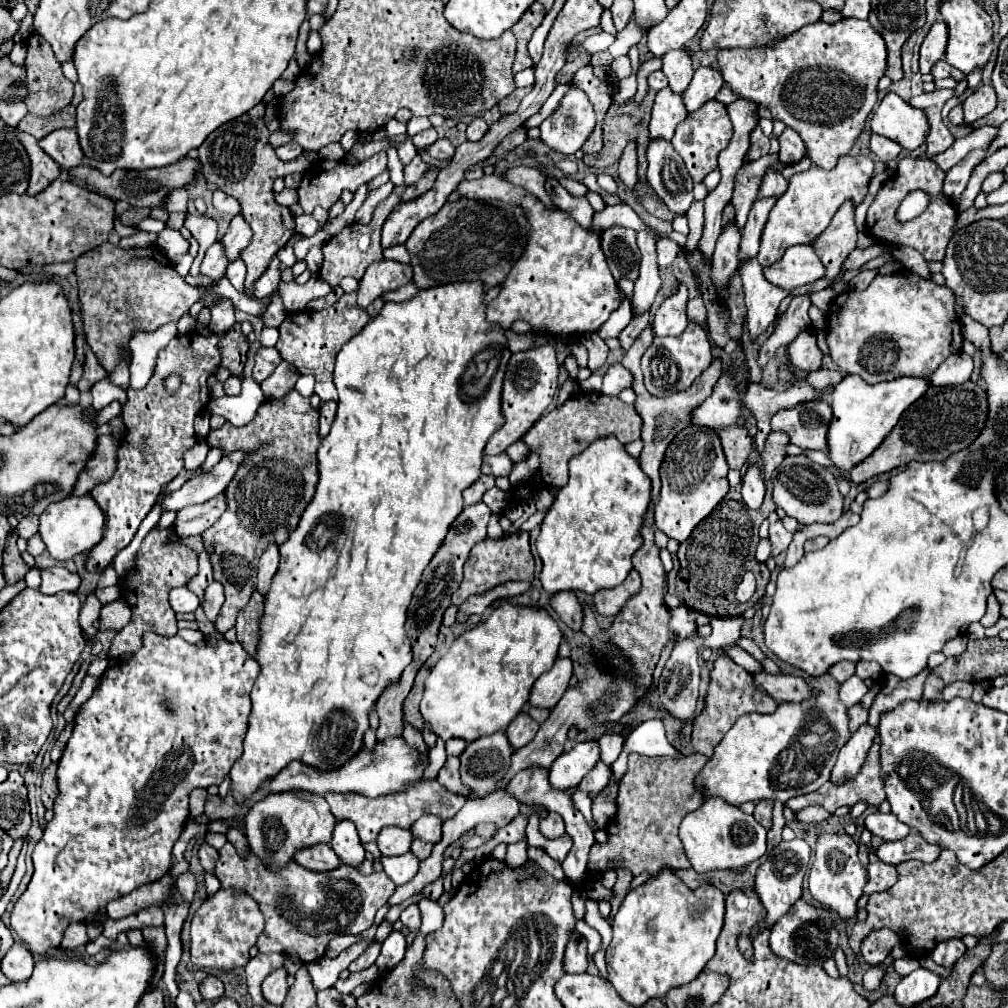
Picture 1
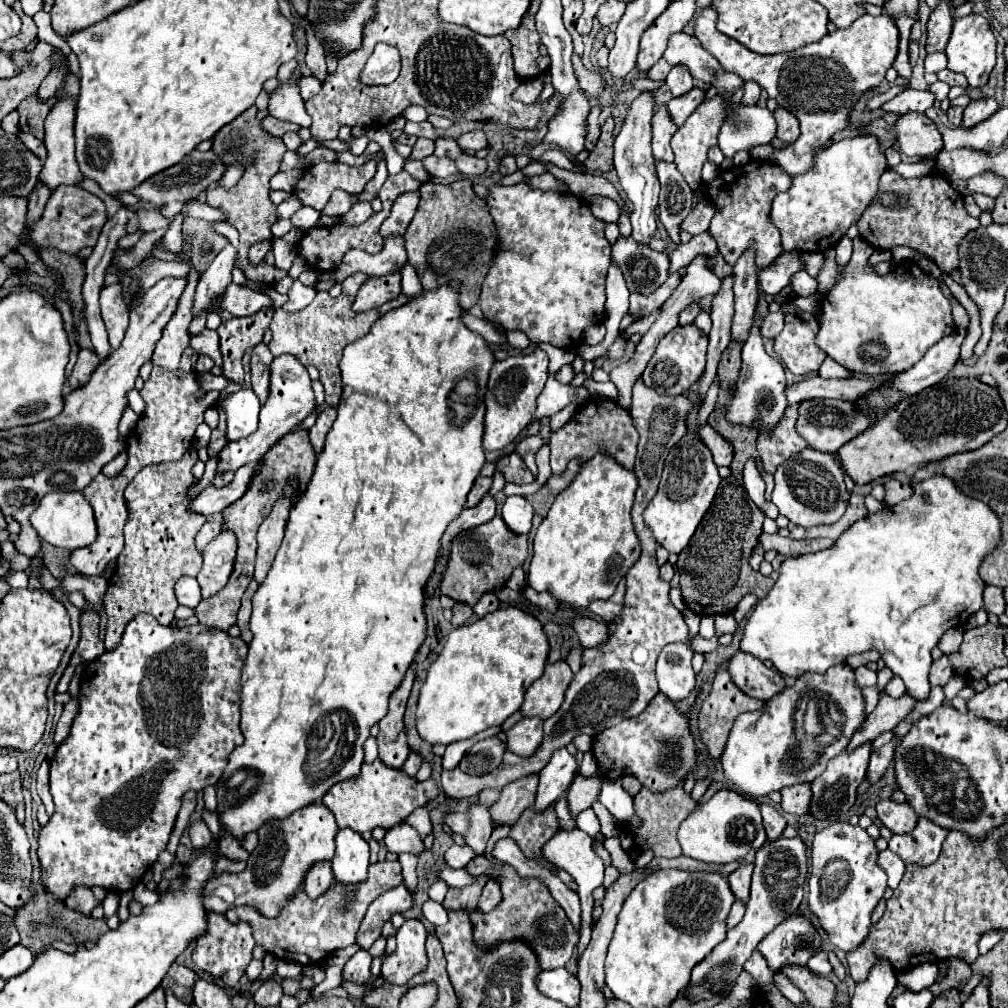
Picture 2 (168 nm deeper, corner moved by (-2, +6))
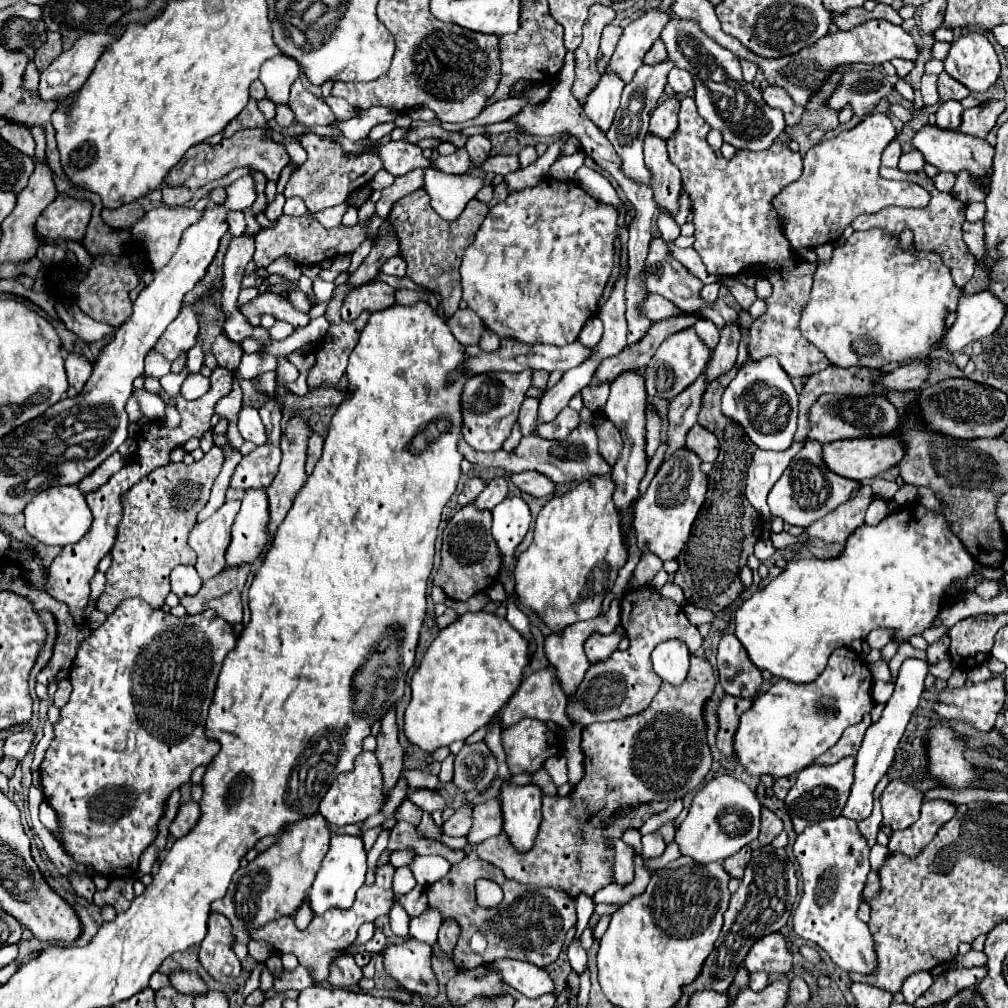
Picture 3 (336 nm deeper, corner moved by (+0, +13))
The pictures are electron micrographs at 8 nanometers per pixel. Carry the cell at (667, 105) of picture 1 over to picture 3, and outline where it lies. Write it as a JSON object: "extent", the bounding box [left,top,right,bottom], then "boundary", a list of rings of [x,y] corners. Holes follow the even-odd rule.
{"extent":[645,135,681,215],"boundary":[[[657,135],[645,137],[645,163],[653,173],[653,193],[659,209],[669,209],[669,213],[677,215],[679,211],[679,191],[681,191],[681,173],[671,163],[667,153],[667,141]]]}

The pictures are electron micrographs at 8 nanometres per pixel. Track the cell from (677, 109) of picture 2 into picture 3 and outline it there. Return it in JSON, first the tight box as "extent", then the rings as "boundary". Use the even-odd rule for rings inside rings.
{"extent":[649,95,679,139],"boundary":[[[673,95],[665,99],[653,113],[651,113],[651,125],[649,133],[659,135],[663,139],[673,137],[677,131],[677,113],[679,113],[679,97]]]}

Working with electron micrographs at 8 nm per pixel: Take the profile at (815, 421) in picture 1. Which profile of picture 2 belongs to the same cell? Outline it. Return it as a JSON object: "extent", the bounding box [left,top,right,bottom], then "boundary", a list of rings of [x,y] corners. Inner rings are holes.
{"extent":[797,400,877,452],"boundary":[[[807,400],[799,406],[799,420],[797,430],[807,440],[807,444],[821,452],[837,452],[845,442],[855,438],[859,432],[865,432],[871,428],[871,424],[877,422],[877,416],[859,416],[855,412],[853,402],[843,400]]]}

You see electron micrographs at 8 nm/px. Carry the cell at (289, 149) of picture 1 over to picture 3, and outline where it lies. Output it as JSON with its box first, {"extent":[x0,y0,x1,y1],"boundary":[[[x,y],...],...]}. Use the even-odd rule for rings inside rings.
{"extent":[275,105,295,127],"boundary":[[[277,105],[275,109],[277,109],[277,117],[275,119],[277,119],[279,127],[291,127],[295,123],[295,115],[287,105]]]}

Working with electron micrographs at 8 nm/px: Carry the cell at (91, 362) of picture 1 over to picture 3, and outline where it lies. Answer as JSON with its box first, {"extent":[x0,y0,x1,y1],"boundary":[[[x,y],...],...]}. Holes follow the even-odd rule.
{"extent":[65,353,91,397],"boundary":[[[69,353],[65,359],[65,369],[69,381],[67,395],[75,397],[83,389],[85,381],[91,377],[91,363],[81,353]]]}

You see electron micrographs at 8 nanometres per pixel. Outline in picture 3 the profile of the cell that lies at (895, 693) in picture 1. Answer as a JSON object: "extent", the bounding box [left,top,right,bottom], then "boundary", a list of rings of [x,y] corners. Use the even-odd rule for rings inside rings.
{"extent":[815,713,871,763],"boundary":[[[865,713],[863,721],[845,729],[841,741],[837,745],[833,745],[833,749],[829,749],[829,753],[823,753],[815,763],[837,763],[843,757],[857,755],[857,749],[861,747],[861,741],[863,741],[863,735],[869,727],[871,727],[871,713]]]}

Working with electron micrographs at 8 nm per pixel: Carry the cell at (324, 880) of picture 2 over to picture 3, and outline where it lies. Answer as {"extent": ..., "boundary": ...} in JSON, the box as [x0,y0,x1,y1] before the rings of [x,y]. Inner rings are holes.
{"extent":[295,899,313,929],"boundary":[[[305,899],[305,901],[301,903],[301,907],[297,909],[297,913],[295,913],[297,927],[305,929],[305,927],[311,923],[311,919],[313,919],[313,909],[311,909],[311,905],[309,905],[309,899]]]}

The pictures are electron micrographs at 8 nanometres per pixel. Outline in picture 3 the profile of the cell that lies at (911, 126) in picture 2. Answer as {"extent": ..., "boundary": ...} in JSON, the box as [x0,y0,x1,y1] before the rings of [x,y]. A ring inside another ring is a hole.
{"extent":[913,125,993,179],"boundary":[[[925,125],[913,135],[913,145],[923,153],[925,161],[935,165],[939,171],[951,171],[957,175],[961,169],[967,169],[977,179],[993,171],[993,147],[985,139],[971,137],[961,131],[941,129],[937,125]]]}

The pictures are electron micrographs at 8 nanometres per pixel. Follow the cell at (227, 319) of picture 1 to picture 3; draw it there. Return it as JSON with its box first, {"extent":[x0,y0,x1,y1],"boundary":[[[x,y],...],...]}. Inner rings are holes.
{"extent":[187,337,205,373],"boundary":[[[197,337],[195,341],[195,347],[187,353],[187,367],[189,367],[189,373],[195,373],[201,369],[205,361],[205,351],[203,351],[203,341]]]}

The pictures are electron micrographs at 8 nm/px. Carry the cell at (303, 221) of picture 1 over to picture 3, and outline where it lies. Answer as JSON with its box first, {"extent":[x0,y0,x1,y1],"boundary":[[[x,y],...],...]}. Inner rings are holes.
{"extent":[285,197,309,217],"boundary":[[[291,197],[285,203],[285,215],[293,215],[293,217],[305,217],[309,213],[305,201],[301,201],[301,197]]]}

